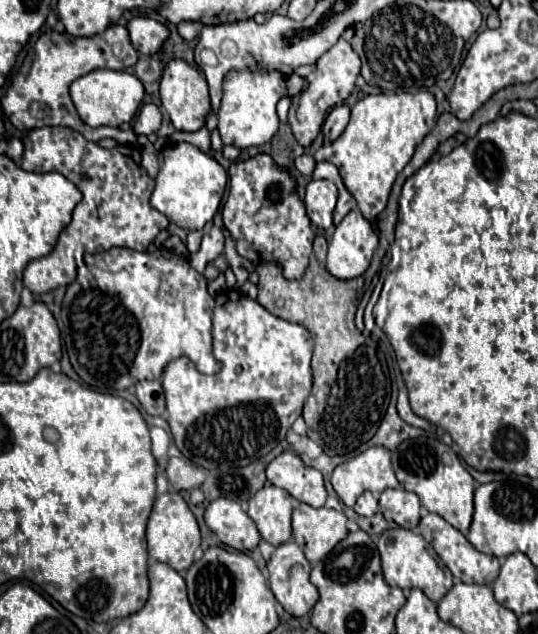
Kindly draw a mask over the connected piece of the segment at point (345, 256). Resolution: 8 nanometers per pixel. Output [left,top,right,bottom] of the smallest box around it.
[326,210,378,278]

